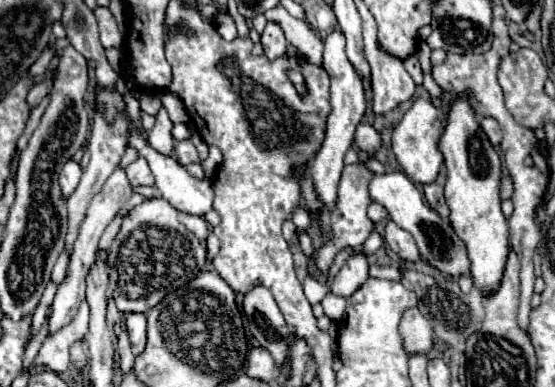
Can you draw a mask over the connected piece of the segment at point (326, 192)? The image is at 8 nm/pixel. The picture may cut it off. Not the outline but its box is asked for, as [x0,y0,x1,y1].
[310,30,366,210]

